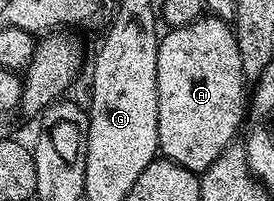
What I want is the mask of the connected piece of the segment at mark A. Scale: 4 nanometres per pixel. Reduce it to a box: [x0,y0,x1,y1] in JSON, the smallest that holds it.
[158,16,246,172]

